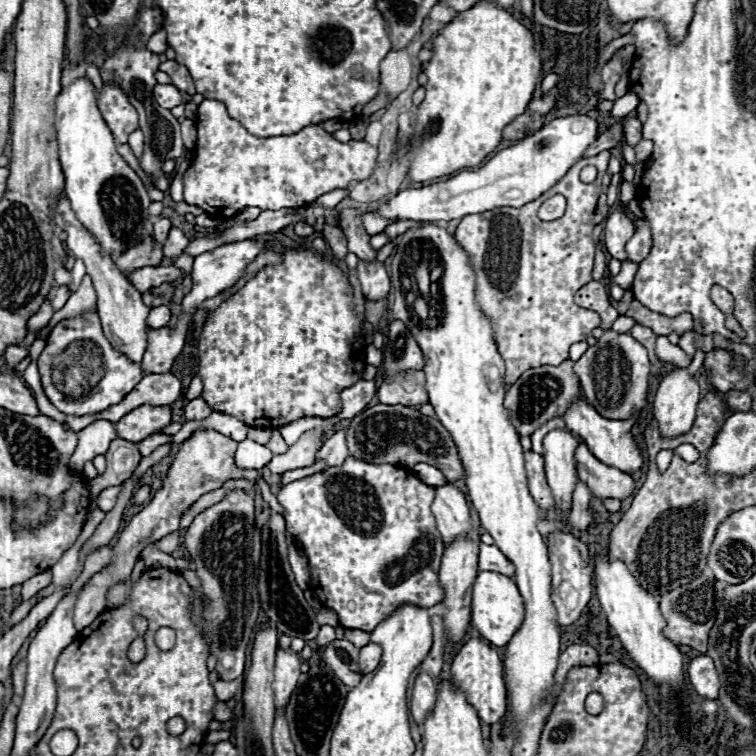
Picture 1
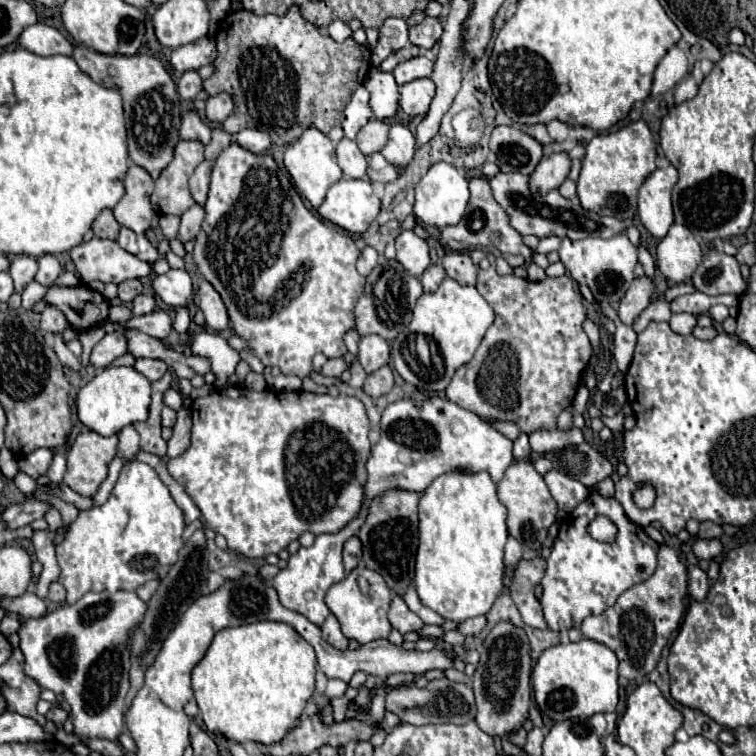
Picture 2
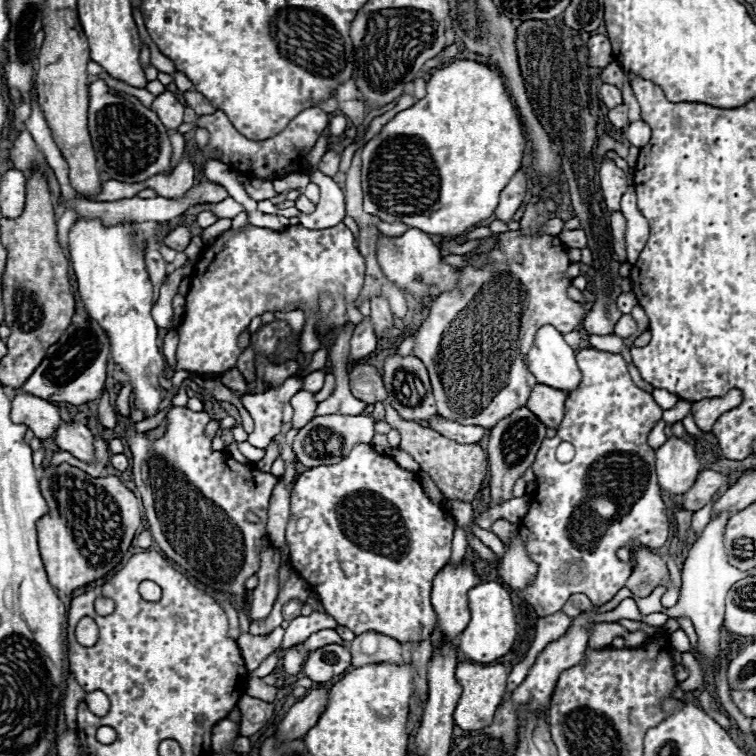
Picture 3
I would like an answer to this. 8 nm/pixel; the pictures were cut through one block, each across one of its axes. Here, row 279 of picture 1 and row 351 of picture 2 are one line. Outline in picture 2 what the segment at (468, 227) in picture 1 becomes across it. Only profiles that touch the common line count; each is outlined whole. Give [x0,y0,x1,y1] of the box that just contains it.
[446,250,592,434]

